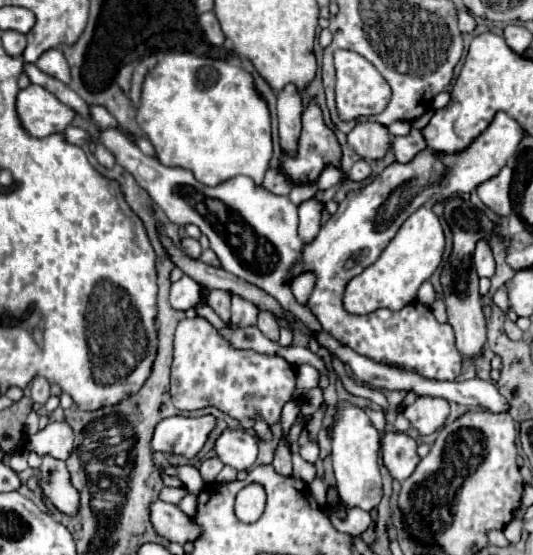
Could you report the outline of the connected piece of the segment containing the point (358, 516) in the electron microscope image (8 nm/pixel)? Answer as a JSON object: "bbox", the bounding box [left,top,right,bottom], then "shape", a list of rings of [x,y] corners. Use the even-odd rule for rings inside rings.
{"bbox":[330,508,372,536],"shape":[[[348,508],[348,518],[346,520],[334,518],[334,516],[330,516],[330,520],[332,520],[332,524],[334,524],[336,530],[348,532],[352,536],[360,536],[372,524],[370,514],[364,512],[364,510],[358,510],[358,508]]]}

